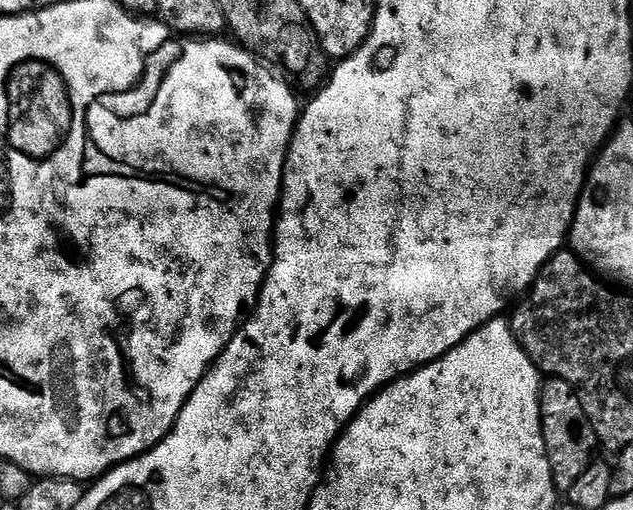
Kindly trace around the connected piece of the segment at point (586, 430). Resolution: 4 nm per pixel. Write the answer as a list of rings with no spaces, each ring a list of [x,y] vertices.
[[[549,378],[541,386],[541,433],[551,462],[553,481],[558,493],[567,494],[575,484],[575,478],[585,472],[585,467],[595,456],[593,447],[599,444],[589,419],[583,414],[583,406],[575,390],[565,380]]]

